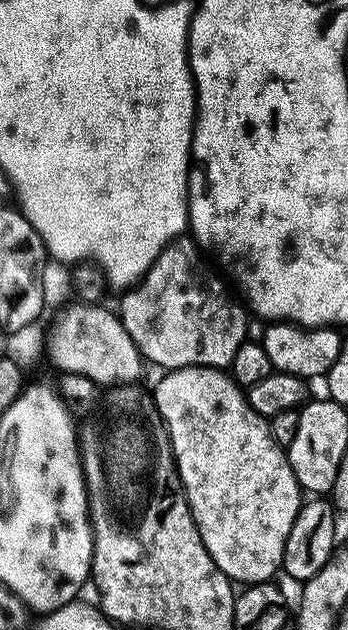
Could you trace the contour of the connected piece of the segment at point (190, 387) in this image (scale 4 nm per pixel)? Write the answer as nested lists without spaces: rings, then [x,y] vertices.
[[[202,365],[187,367],[186,369],[170,369],[165,377],[153,389],[153,399],[157,403],[156,414],[161,418],[169,431],[169,442],[173,445],[173,460],[177,462],[177,474],[181,476],[181,488],[185,491],[185,498],[193,518],[197,524],[199,535],[203,539],[203,547],[215,559],[217,566],[228,575],[234,583],[244,583],[246,586],[260,585],[262,581],[273,581],[276,573],[282,568],[283,551],[287,547],[287,535],[291,535],[291,527],[299,515],[303,504],[303,490],[295,479],[293,468],[289,466],[289,454],[273,437],[270,422],[253,410],[249,405],[249,398],[243,392],[242,386],[233,380],[224,369],[208,369]]]

